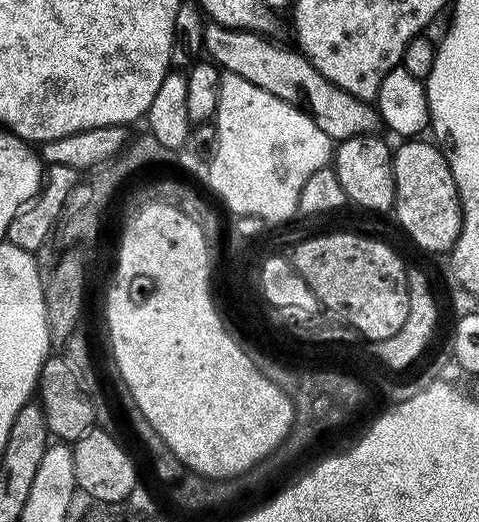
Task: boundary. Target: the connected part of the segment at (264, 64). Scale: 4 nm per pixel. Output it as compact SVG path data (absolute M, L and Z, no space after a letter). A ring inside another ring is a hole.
M208 23L204 26L203 48L206 53L208 49L207 56L219 65L224 73L238 75L242 79L246 79L246 83L254 83L254 87L262 87L262 91L270 91L270 95L278 95L278 99L298 106L314 119L314 123L318 127L322 127L322 131L326 131L326 135L331 137L333 142L339 143L351 137L372 135L379 130L376 128L381 128L382 122L375 104L358 99L354 95L342 91L334 83L330 83L330 79L326 79L320 74L311 61L295 48L287 49L284 45L275 45L274 42L268 40L272 39L263 33L254 33L250 29L228 29L225 25L215 23Z

